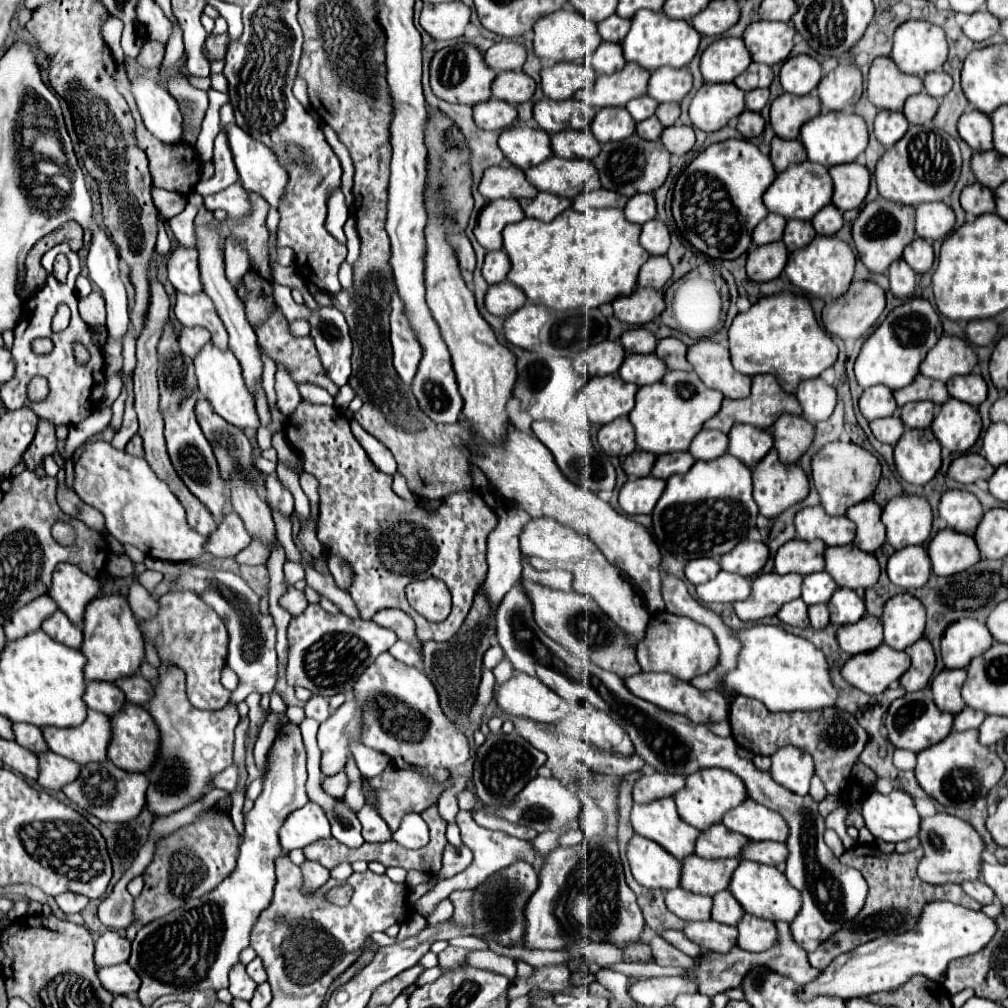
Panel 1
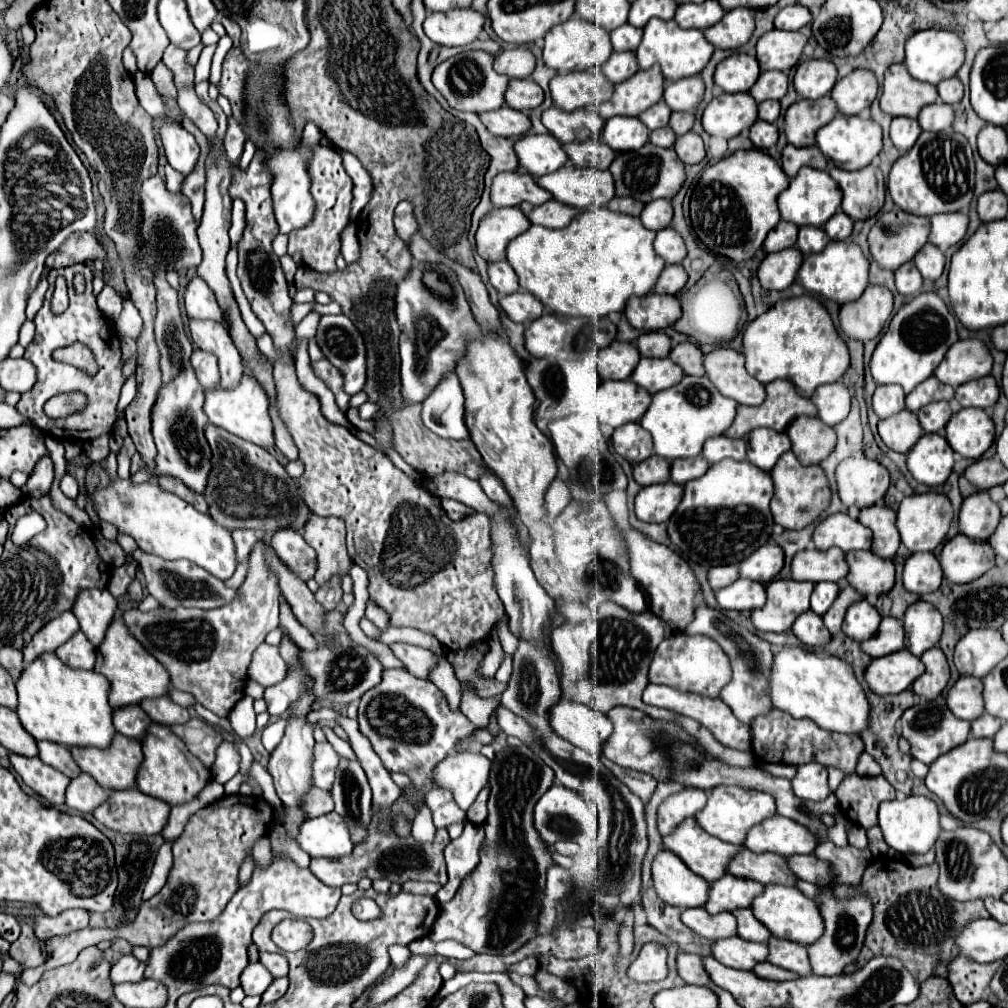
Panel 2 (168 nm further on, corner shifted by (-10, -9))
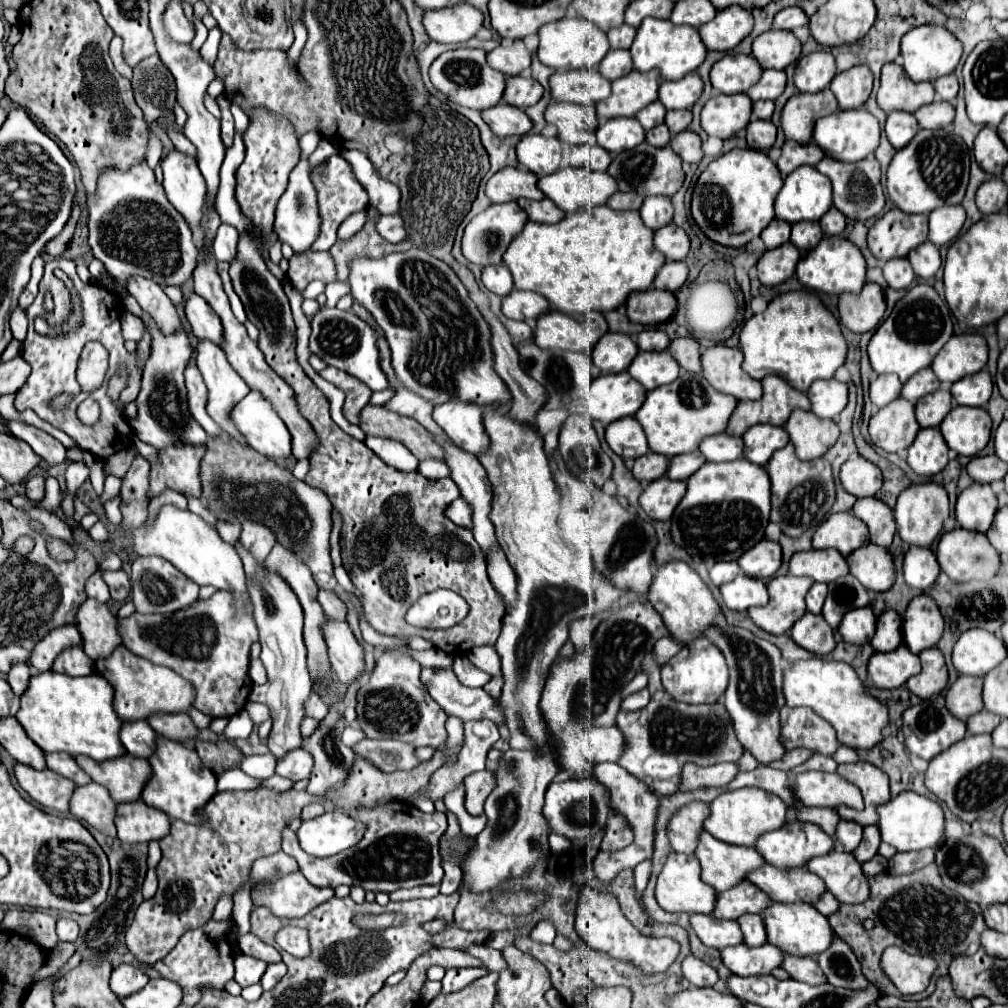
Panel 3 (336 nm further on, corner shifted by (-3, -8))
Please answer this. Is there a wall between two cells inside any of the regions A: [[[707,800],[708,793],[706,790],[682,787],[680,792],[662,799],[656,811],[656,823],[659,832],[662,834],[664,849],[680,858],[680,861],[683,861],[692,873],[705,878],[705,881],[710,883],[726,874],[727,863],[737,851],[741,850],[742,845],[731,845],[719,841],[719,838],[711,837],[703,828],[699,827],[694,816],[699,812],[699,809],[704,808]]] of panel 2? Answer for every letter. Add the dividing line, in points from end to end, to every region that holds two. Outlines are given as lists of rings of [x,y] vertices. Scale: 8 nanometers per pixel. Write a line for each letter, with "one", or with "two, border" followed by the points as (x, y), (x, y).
A: two, border (693, 817), (685, 817), (671, 831), (662, 835)

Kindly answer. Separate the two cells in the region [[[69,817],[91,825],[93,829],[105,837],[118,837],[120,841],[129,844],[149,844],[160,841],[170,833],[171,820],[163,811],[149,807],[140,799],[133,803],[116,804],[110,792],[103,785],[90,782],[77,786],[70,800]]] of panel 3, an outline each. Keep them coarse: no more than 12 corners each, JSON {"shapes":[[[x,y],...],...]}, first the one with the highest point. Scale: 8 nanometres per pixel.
{"shapes":[[[77,786],[69,817],[117,837],[117,804],[106,787]],[[140,799],[117,804],[120,841],[149,844],[171,820]]]}

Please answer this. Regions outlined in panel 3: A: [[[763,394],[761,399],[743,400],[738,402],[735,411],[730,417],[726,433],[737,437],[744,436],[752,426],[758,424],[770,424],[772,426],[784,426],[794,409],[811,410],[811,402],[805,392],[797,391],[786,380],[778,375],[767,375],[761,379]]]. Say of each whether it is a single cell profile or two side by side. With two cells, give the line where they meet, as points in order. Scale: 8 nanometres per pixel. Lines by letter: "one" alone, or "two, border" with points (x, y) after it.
A: one

